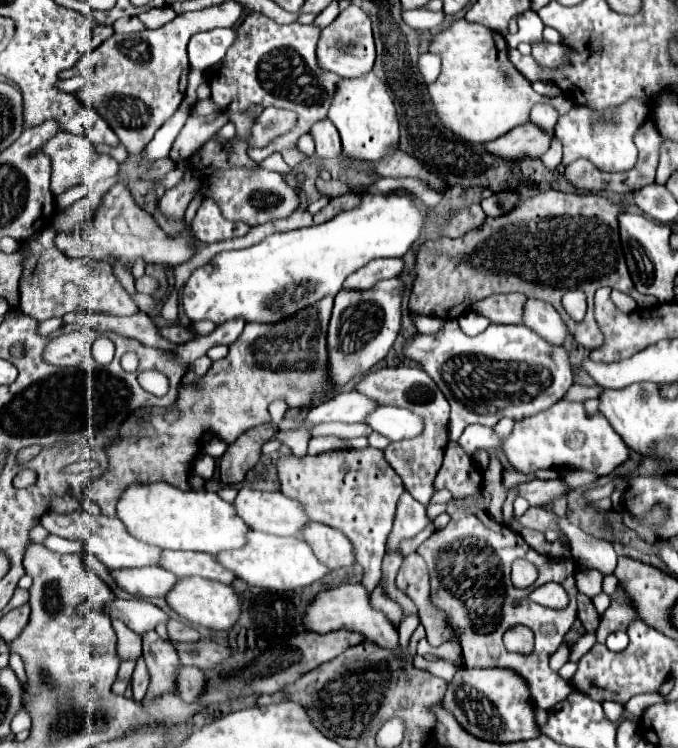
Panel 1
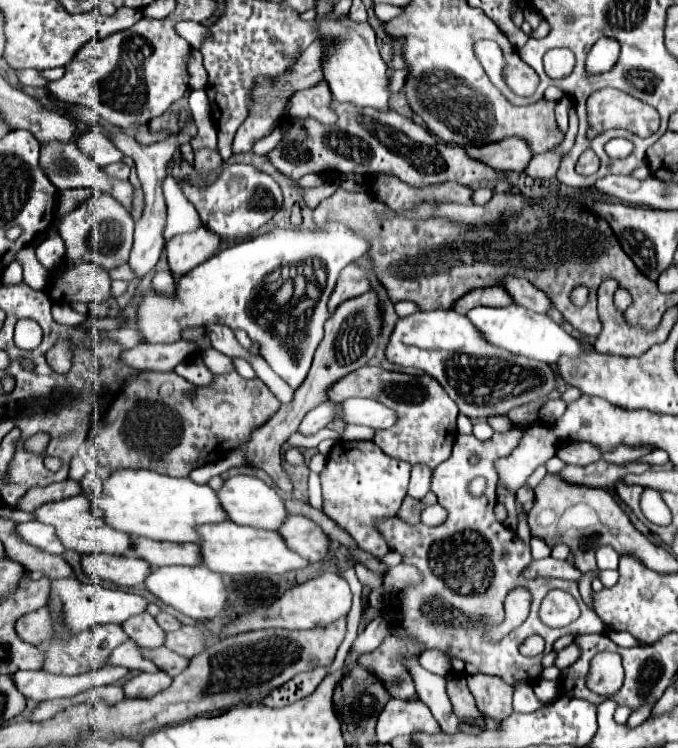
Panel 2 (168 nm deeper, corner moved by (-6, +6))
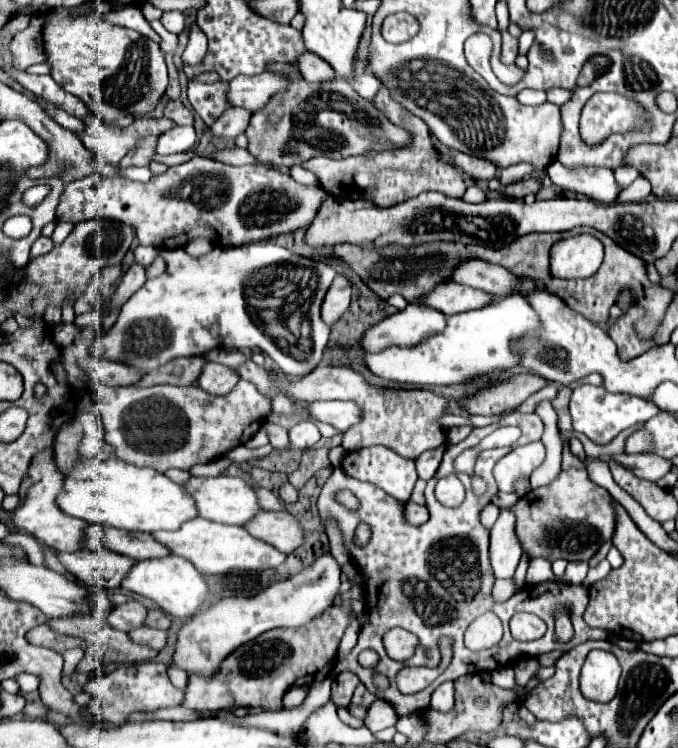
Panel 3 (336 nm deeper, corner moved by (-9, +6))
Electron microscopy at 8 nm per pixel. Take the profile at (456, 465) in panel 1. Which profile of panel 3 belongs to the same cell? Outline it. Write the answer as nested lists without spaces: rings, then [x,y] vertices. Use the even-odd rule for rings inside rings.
[[[511,413],[507,417],[503,417],[497,423],[491,423],[487,427],[475,427],[471,431],[471,435],[467,439],[463,439],[457,445],[447,445],[443,461],[435,473],[435,477],[427,483],[425,489],[425,497],[427,497],[427,509],[431,513],[431,519],[423,525],[411,525],[405,519],[405,509],[403,503],[389,497],[387,493],[379,491],[375,485],[371,483],[361,483],[357,479],[351,479],[349,475],[343,473],[343,469],[335,469],[333,475],[327,479],[317,507],[321,511],[321,517],[325,521],[325,517],[331,513],[335,515],[339,527],[345,533],[347,539],[347,547],[351,551],[351,557],[355,561],[355,565],[359,567],[359,571],[363,575],[369,577],[369,581],[365,581],[365,601],[367,601],[367,611],[369,611],[369,623],[361,629],[359,633],[359,641],[357,647],[335,665],[333,673],[341,673],[341,671],[353,671],[361,683],[379,699],[385,699],[387,703],[391,703],[395,707],[395,711],[399,715],[411,715],[417,711],[425,711],[429,705],[429,697],[435,691],[437,685],[441,685],[443,681],[457,681],[463,675],[473,675],[473,673],[481,673],[481,671],[495,671],[499,667],[507,667],[511,663],[515,663],[521,657],[539,657],[543,653],[549,653],[553,649],[571,649],[579,643],[585,643],[589,639],[607,639],[609,633],[599,629],[599,627],[589,627],[583,621],[583,613],[587,609],[589,603],[589,595],[587,589],[583,585],[567,585],[567,583],[539,583],[539,585],[527,585],[523,587],[517,595],[513,595],[513,599],[509,599],[509,605],[497,603],[491,597],[493,591],[493,583],[495,583],[495,575],[491,571],[491,563],[489,563],[489,529],[481,525],[479,515],[481,509],[485,505],[491,503],[491,497],[497,493],[497,483],[493,477],[493,465],[497,463],[499,457],[503,457],[511,447],[501,447],[501,449],[491,449],[491,451],[481,451],[477,461],[475,461],[475,473],[485,477],[489,483],[489,491],[481,497],[475,497],[471,491],[471,479],[467,473],[459,473],[455,471],[455,459],[465,451],[471,449],[475,445],[479,445],[479,441],[483,437],[487,437],[489,433],[493,433],[497,427],[503,425],[517,425],[523,433],[517,441],[517,445],[527,445],[531,441],[539,441],[543,435],[543,421],[539,419],[539,415],[531,413]],[[447,475],[457,475],[457,479],[465,485],[467,495],[465,501],[459,507],[445,507],[437,501],[435,497],[435,483],[439,477],[447,477]],[[329,487],[345,487],[351,489],[353,495],[359,499],[359,509],[351,511],[345,505],[341,505]],[[359,523],[367,523],[371,527],[371,537],[367,545],[357,545],[355,543],[355,529],[359,527]],[[561,603],[565,603],[571,611],[571,623],[575,629],[575,635],[571,641],[567,643],[559,643],[553,631],[553,611],[555,607],[559,607]],[[493,611],[495,615],[499,615],[503,627],[505,627],[505,641],[501,641],[499,645],[487,649],[487,651],[469,651],[463,645],[463,633],[465,629],[471,625],[471,621],[475,621],[479,615]],[[515,613],[535,613],[539,615],[545,623],[547,623],[547,633],[543,635],[543,639],[537,641],[515,641],[509,633],[509,619]],[[393,627],[403,627],[411,633],[415,633],[419,637],[419,647],[415,651],[415,655],[403,663],[393,661],[387,657],[385,649],[383,649],[383,635],[393,629]],[[439,635],[449,635],[455,643],[453,643],[453,661],[451,665],[423,691],[413,693],[413,695],[403,695],[397,691],[395,687],[395,675],[401,667],[407,665],[415,665],[415,667],[437,667],[439,665],[439,649],[437,649],[437,639]],[[363,649],[373,649],[379,653],[381,661],[375,667],[375,671],[363,669],[357,663],[357,655]],[[373,675],[385,675],[389,679],[389,687],[385,691],[379,691],[377,685],[373,683]]]

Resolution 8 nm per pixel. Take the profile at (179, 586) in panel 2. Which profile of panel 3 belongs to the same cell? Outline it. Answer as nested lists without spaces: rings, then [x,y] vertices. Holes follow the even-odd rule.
[[[169,555],[163,559],[135,561],[133,569],[129,571],[121,587],[155,601],[165,613],[179,619],[189,619],[191,615],[195,615],[209,597],[209,587],[205,583],[205,577],[193,567],[193,563],[177,555]]]

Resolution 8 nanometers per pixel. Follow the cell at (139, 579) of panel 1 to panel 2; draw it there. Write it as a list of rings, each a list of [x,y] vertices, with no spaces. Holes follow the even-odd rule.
[[[108,553],[82,555],[82,567],[86,575],[98,577],[102,581],[112,581],[118,587],[138,587],[144,583],[150,571],[150,565],[140,557]]]

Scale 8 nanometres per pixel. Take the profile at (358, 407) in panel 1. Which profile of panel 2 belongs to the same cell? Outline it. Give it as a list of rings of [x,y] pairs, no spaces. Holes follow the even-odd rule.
[[[326,401],[326,403],[314,407],[312,411],[306,413],[306,417],[302,419],[298,431],[302,435],[314,435],[314,433],[318,433],[322,427],[326,427],[328,423],[332,423],[336,419],[336,407],[338,405],[332,403],[332,401]]]

